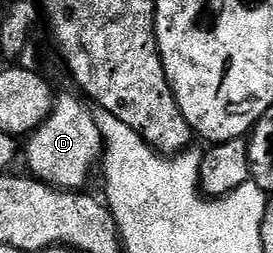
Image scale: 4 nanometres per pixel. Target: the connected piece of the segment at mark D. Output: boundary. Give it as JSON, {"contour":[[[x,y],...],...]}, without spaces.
{"contour":[[[59,93],[55,97],[51,114],[42,126],[29,135],[26,143],[30,143],[24,146],[24,158],[26,154],[26,162],[30,165],[29,173],[38,181],[56,186],[59,190],[81,191],[85,187],[82,185],[89,180],[94,165],[97,162],[99,165],[104,147],[100,128],[96,128],[94,110],[77,93],[74,94]]]}

